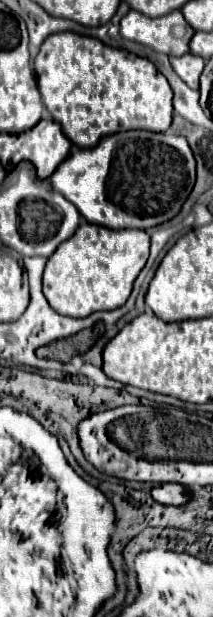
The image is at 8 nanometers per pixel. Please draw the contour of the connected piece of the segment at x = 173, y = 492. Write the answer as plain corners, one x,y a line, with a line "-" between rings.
176,483
160,485
152,489
152,497
162,505
184,505
188,503
188,487
180,487

